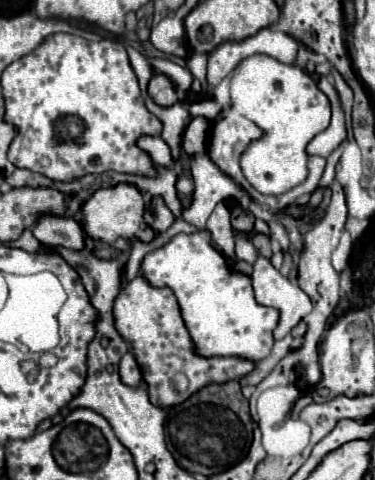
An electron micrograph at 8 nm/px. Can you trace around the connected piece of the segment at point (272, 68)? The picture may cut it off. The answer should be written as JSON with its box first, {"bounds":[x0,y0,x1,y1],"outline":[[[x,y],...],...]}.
{"bounds":[230,56,330,194],"outline":[[[248,56],[234,68],[230,76],[230,96],[232,96],[232,106],[236,112],[258,124],[268,138],[274,138],[272,142],[276,144],[278,152],[286,150],[284,146],[292,144],[292,164],[286,164],[286,170],[282,170],[282,176],[292,174],[292,186],[266,186],[258,188],[260,194],[284,194],[286,190],[302,184],[306,180],[306,144],[320,134],[322,130],[328,128],[330,124],[330,100],[328,96],[314,84],[308,72],[304,72],[298,66],[282,64],[274,60],[272,56]]]}

